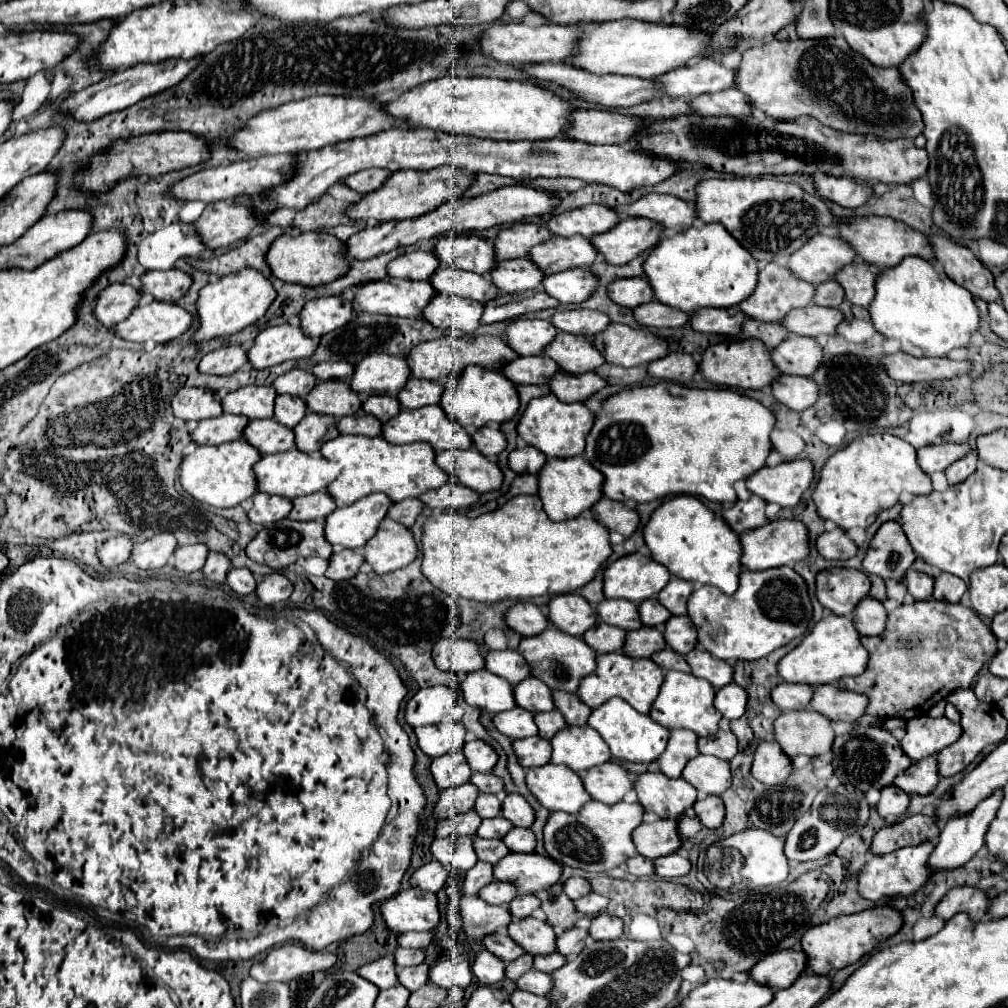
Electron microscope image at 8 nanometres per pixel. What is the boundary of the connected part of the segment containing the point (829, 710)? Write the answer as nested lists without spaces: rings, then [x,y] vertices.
[[[823,685],[815,689],[811,699],[811,709],[827,715],[833,723],[835,721],[857,721],[865,715],[869,699],[861,693],[845,691],[837,685]]]

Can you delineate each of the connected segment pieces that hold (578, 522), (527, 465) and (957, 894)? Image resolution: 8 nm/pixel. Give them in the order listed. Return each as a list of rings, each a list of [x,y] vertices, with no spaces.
[[[519,495],[507,501],[501,509],[479,515],[475,519],[459,513],[437,513],[423,527],[423,575],[441,591],[481,603],[501,599],[525,599],[537,595],[573,593],[593,581],[597,571],[611,555],[609,531],[589,513],[575,519],[555,523],[543,511],[539,495]]]
[[[535,447],[515,449],[509,455],[509,467],[515,473],[533,473],[533,475],[537,475],[543,469],[545,461],[547,461],[545,453],[539,451],[539,449],[535,449]]]
[[[955,887],[951,889],[939,903],[935,915],[941,919],[951,919],[955,913],[965,911],[969,913],[975,921],[985,919],[989,911],[989,897],[979,889],[979,887]]]

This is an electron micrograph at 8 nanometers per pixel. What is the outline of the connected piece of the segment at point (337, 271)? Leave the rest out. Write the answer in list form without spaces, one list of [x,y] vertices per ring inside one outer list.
[[[309,231],[301,233],[299,237],[281,235],[267,251],[267,263],[275,277],[301,285],[325,285],[347,275],[351,269],[351,263],[347,259],[347,245],[325,231]]]

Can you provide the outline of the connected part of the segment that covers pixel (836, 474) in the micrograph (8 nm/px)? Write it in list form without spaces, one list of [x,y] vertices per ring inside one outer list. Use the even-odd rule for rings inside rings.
[[[877,433],[853,439],[827,459],[813,501],[823,519],[835,521],[841,529],[851,529],[869,527],[881,511],[897,505],[905,491],[911,495],[931,493],[931,477],[919,467],[915,447],[891,433]]]

